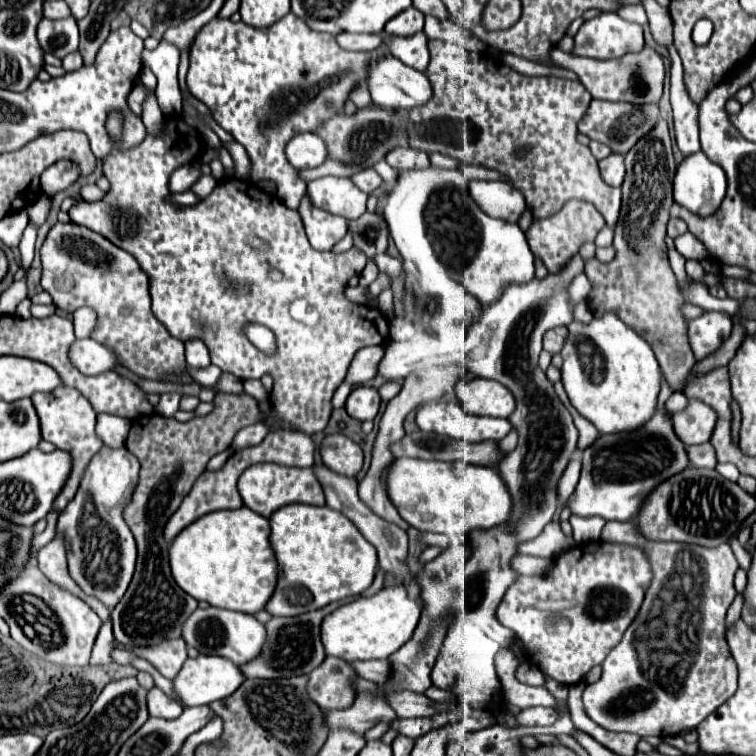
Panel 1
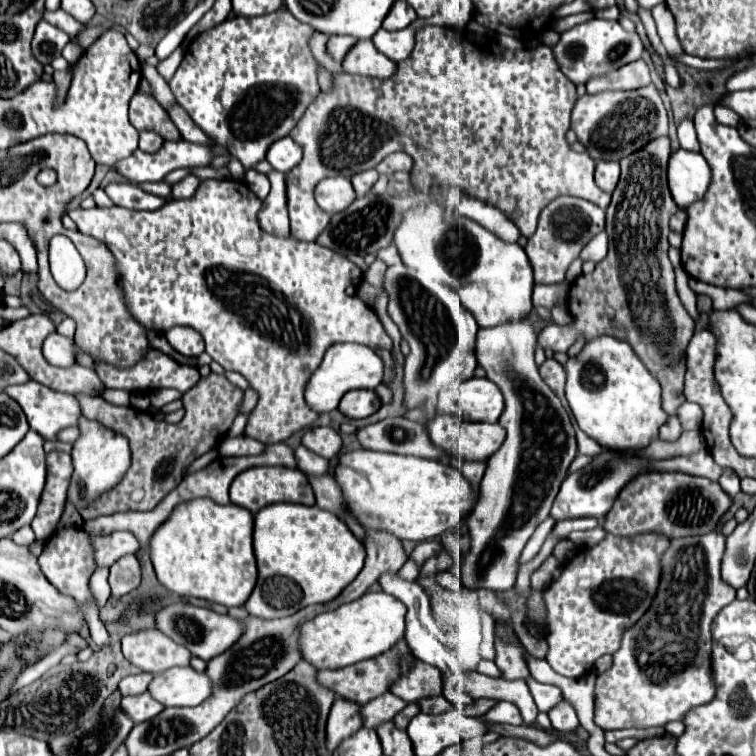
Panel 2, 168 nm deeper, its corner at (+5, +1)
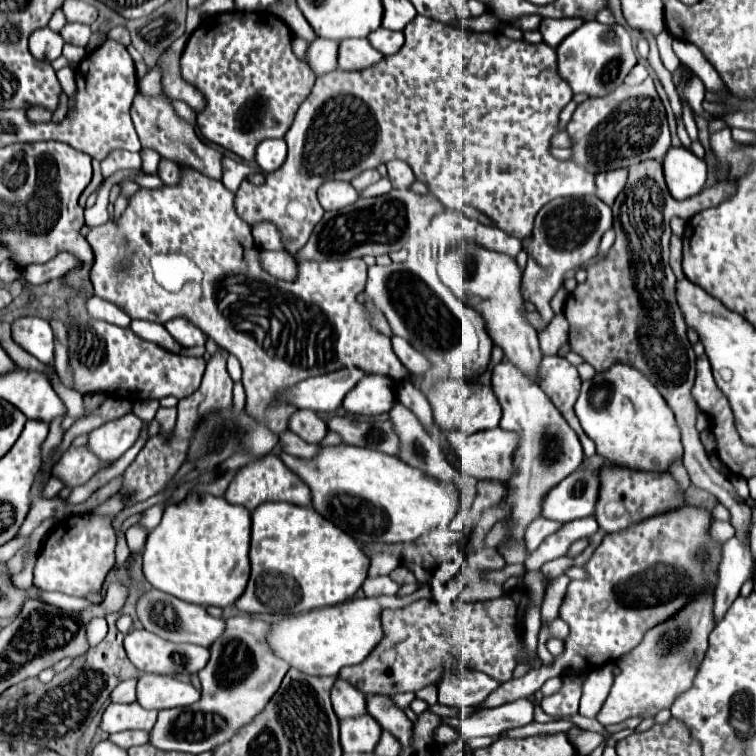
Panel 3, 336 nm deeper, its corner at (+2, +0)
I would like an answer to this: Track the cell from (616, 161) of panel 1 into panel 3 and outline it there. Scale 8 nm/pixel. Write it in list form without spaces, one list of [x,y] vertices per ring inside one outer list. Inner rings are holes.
[[[613,169],[613,171],[605,171],[599,173],[595,177],[597,183],[597,197],[601,201],[605,201],[607,205],[613,205],[615,197],[623,191],[627,181],[627,169]]]

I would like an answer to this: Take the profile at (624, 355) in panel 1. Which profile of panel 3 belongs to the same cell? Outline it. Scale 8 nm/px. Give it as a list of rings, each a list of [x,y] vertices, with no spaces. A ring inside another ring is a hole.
[[[613,363],[607,371],[595,373],[593,379],[583,381],[579,399],[575,403],[575,413],[581,421],[583,431],[595,441],[597,453],[615,465],[629,465],[631,469],[643,471],[667,471],[671,461],[683,453],[679,427],[675,423],[673,411],[669,409],[657,387],[653,387],[649,377],[645,377],[645,373],[637,371],[627,363]]]

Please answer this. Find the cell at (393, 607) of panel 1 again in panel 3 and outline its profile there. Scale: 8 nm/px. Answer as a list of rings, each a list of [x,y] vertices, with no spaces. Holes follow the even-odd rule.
[[[419,591],[407,597],[365,597],[351,599],[333,607],[313,609],[309,613],[299,613],[293,617],[283,617],[279,623],[273,623],[269,633],[271,649],[285,659],[291,667],[307,673],[307,675],[337,675],[339,669],[347,665],[361,663],[373,647],[383,639],[385,631],[381,627],[381,611],[383,609],[403,609],[409,603],[421,597]]]

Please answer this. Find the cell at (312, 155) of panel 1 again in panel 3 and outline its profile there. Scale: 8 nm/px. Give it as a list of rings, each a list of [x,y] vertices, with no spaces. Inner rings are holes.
[[[265,139],[263,143],[259,143],[257,149],[259,149],[259,155],[255,157],[255,161],[265,173],[271,173],[285,163],[287,143],[283,139]]]

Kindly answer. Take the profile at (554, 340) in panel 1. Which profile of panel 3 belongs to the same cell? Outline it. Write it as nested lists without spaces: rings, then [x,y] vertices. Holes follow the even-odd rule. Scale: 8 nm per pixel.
[[[645,159],[629,169],[629,179],[625,185],[625,191],[621,191],[621,195],[617,195],[615,203],[613,203],[613,213],[633,213],[633,219],[621,219],[617,217],[613,221],[613,229],[617,233],[615,245],[611,247],[609,255],[587,267],[587,281],[579,283],[575,287],[573,293],[569,293],[567,303],[565,303],[565,317],[571,325],[569,329],[569,349],[577,355],[581,355],[587,363],[591,363],[595,367],[595,371],[605,371],[609,365],[613,365],[615,361],[621,363],[629,363],[633,367],[637,367],[639,371],[643,371],[649,379],[653,379],[653,383],[657,385],[657,389],[661,391],[663,399],[667,401],[667,405],[671,407],[671,411],[675,413],[677,425],[681,429],[681,443],[683,443],[683,463],[685,469],[689,471],[691,483],[699,489],[705,489],[709,493],[713,493],[721,505],[725,505],[731,511],[731,525],[735,527],[735,535],[743,537],[749,527],[751,527],[751,507],[745,505],[743,499],[739,499],[739,495],[735,493],[733,485],[729,483],[729,479],[715,471],[709,463],[707,451],[703,449],[701,441],[699,441],[699,431],[695,429],[695,417],[697,417],[697,403],[691,397],[691,387],[695,381],[695,353],[693,347],[687,339],[687,323],[685,317],[677,305],[675,299],[675,275],[673,269],[669,265],[669,239],[671,239],[671,229],[669,229],[669,221],[671,217],[681,217],[681,219],[691,219],[693,215],[697,215],[703,209],[715,207],[719,205],[723,199],[733,195],[733,183],[717,183],[713,187],[703,189],[699,195],[695,195],[693,199],[685,199],[685,201],[675,201],[665,185],[665,177],[663,177],[663,161],[661,159]],[[637,273],[643,273],[643,293],[637,285]]]

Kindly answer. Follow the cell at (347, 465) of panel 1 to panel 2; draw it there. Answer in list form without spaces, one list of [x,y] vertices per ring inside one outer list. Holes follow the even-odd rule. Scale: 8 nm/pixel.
[[[314,426],[314,428],[308,428],[302,436],[302,444],[324,456],[324,458],[336,458],[342,450],[342,440],[340,440],[340,434],[332,428],[322,428],[322,426]]]

